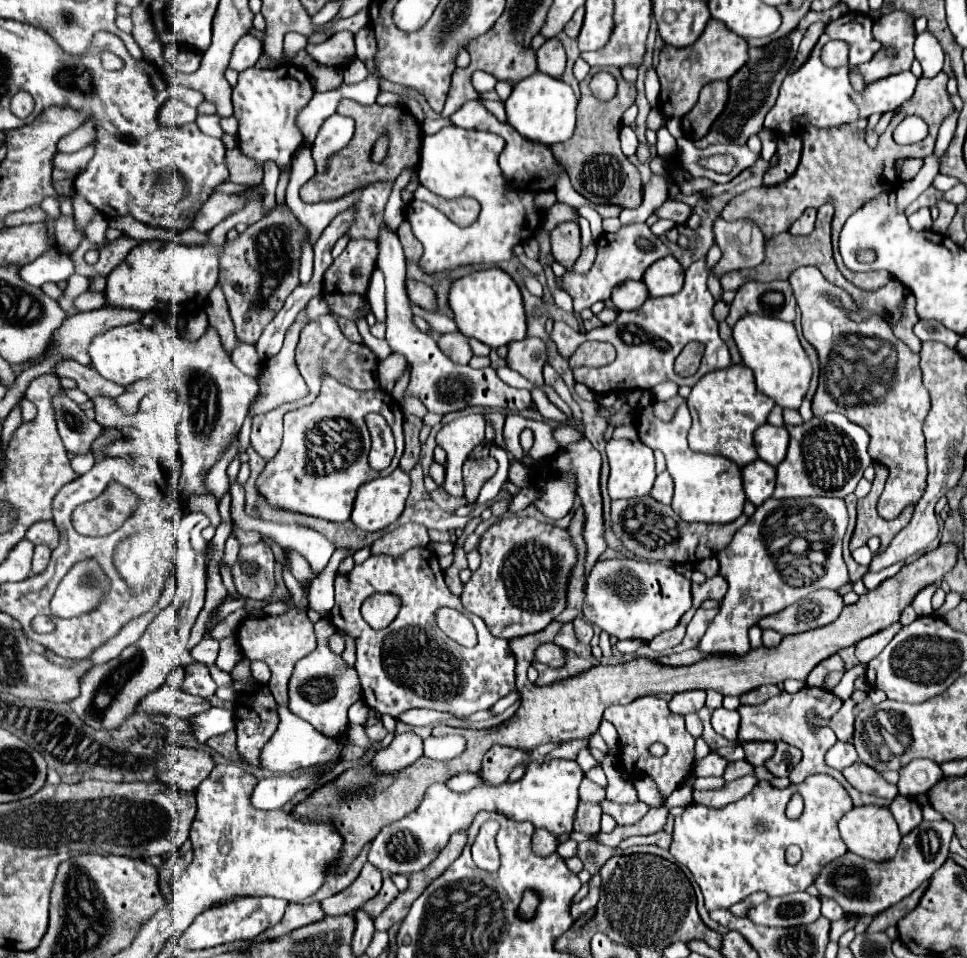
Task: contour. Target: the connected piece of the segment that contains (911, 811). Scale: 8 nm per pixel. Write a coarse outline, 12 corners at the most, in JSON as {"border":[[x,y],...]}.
{"border":[[898,795],[890,805],[902,835],[922,821],[914,799]]}

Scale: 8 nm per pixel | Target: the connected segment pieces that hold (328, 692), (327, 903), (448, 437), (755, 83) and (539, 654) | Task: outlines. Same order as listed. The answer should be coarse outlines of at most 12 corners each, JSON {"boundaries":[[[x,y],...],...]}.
{"boundaries":[[[330,619],[314,625],[318,647],[296,663],[290,711],[338,737],[360,681],[328,649]],[[366,863],[350,887],[322,901],[326,915],[352,913],[380,891]],[[484,417],[444,425],[436,443],[446,451],[442,489],[462,497],[462,465],[484,441]],[[842,2],[808,11],[792,33],[750,47],[730,77],[730,97],[696,141],[742,143],[760,133],[794,65],[804,29],[828,24]],[[556,643],[540,645],[536,661],[550,667],[564,665],[562,649]]]}

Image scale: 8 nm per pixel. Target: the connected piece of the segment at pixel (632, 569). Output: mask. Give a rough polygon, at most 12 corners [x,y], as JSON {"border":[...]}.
{"border":[[598,561],[582,613],[652,641],[690,607],[690,581],[650,561]]}

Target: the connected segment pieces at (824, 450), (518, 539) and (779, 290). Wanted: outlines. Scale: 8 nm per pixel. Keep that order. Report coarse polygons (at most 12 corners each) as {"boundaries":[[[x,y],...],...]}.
{"boundaries":[[[842,413],[788,425],[774,499],[846,497],[870,435]],[[502,517],[460,601],[494,637],[564,611],[566,529]],[[748,281],[726,323],[748,313],[794,321],[788,281]]]}

